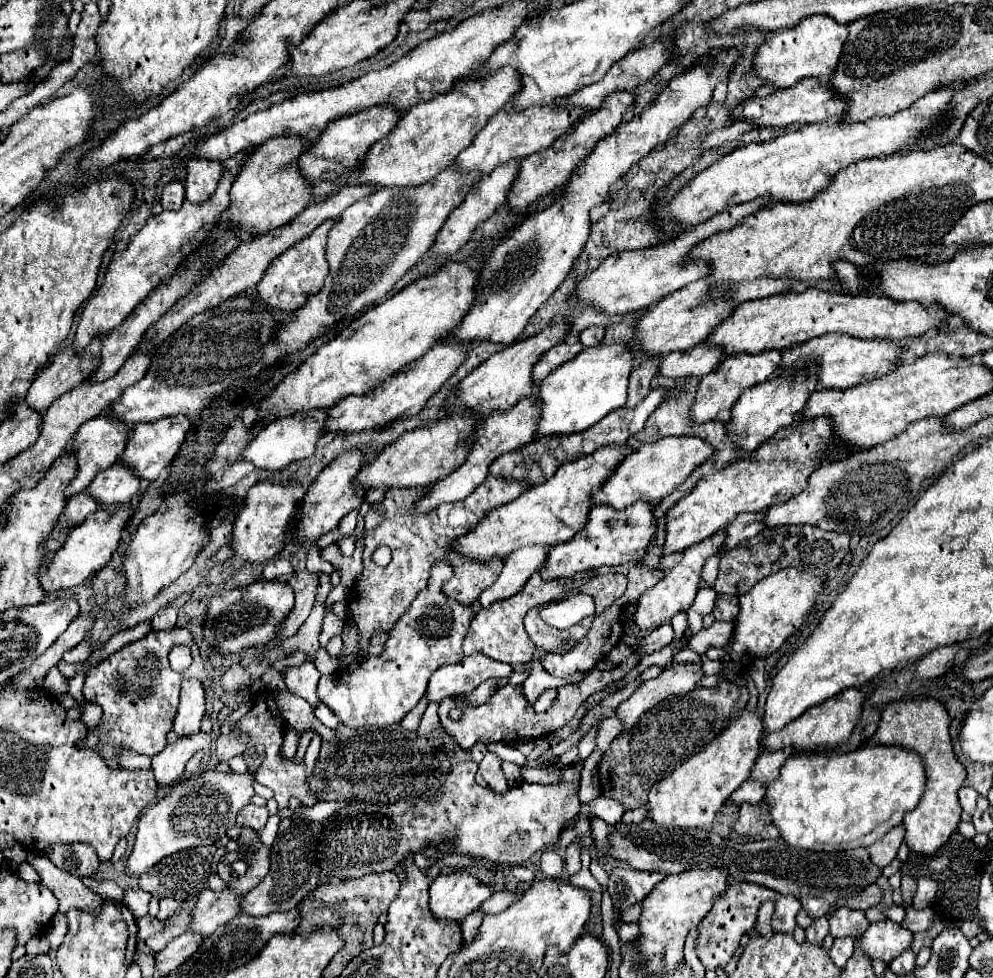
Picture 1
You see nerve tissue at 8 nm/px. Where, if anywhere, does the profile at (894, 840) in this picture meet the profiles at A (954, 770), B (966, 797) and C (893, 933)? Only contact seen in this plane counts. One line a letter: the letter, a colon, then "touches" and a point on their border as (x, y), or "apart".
A: touches (904, 832)
B: apart
C: apart

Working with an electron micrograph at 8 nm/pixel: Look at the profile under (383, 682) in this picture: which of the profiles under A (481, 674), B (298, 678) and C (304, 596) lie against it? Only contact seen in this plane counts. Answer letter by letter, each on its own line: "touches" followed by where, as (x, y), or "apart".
A: touches (438, 668)
B: touches (316, 689)
C: apart

